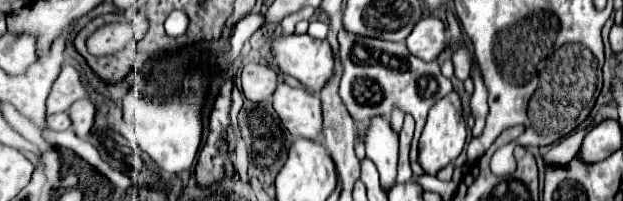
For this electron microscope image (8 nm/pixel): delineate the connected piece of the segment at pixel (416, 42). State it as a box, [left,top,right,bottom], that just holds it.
[407,16,447,60]

